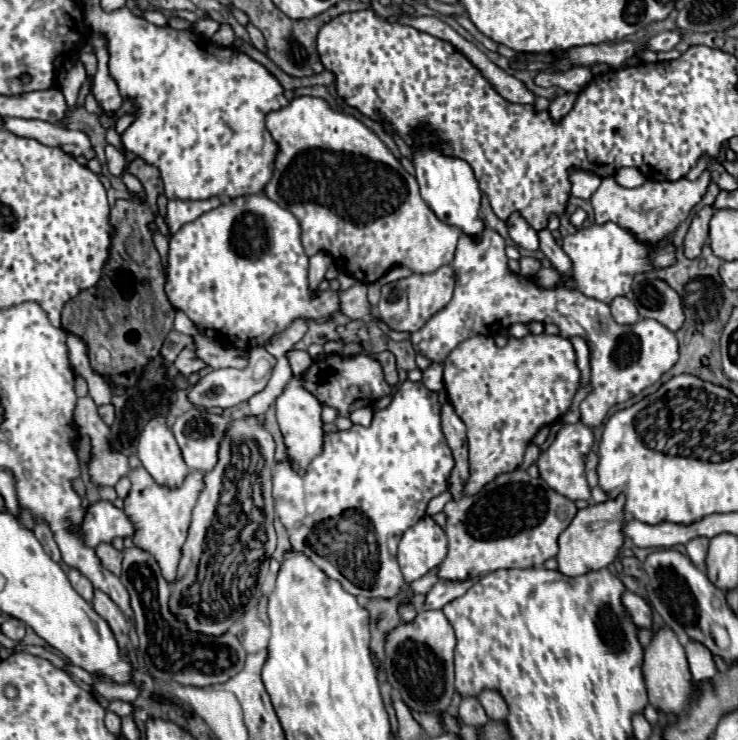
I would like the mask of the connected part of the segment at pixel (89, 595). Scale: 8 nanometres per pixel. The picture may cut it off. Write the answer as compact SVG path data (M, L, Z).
M71 569L67 577L69 577L73 589L75 589L85 601L91 601L91 599L93 599L93 585L91 585L91 581L89 581L85 575L81 575L77 569Z

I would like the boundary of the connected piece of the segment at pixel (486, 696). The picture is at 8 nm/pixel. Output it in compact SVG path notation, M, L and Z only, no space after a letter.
M485 689L479 695L479 699L481 699L481 705L483 705L483 709L485 709L485 713L487 713L489 719L503 719L503 717L507 717L509 707L507 707L505 699L501 697L501 693Z

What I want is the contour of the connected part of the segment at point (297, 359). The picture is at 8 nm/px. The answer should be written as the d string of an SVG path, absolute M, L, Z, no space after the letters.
M291 349L287 353L287 359L289 359L295 375L303 375L307 371L307 367L311 365L311 361L313 361L307 351L299 351L299 349Z

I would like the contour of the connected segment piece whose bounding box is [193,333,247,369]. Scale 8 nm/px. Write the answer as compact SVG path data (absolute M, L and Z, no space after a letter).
M197 333L193 335L193 347L195 347L195 353L197 357L217 369L217 367L235 367L235 369L245 369L247 367L247 361L241 359L241 351L239 349L231 349L231 347L225 347L219 345L217 341L213 339L207 339L205 335Z

